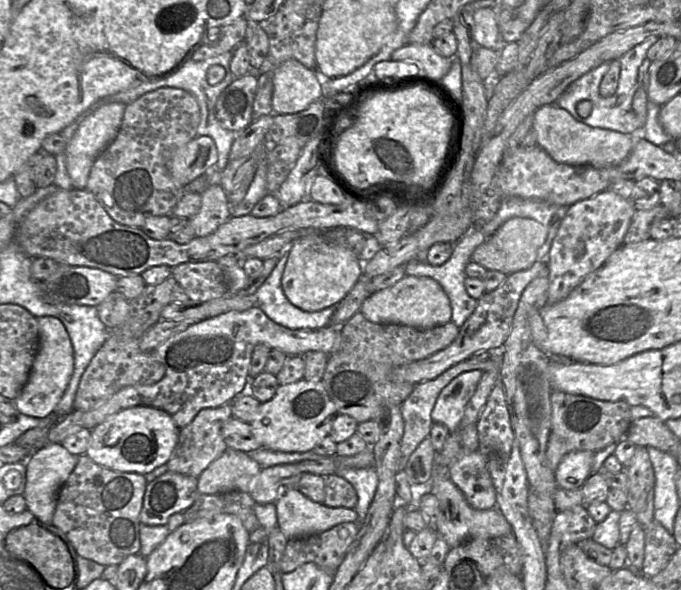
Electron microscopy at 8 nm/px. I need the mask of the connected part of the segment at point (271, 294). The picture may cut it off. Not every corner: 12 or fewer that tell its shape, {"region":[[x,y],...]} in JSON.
{"region":[[287,249],[255,293],[256,305],[289,329],[330,325],[335,306],[306,312],[285,296]]}

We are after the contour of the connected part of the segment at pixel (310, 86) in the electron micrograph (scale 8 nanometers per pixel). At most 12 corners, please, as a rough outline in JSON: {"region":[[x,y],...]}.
{"region":[[287,60],[273,70],[274,114],[322,97],[316,71]]}

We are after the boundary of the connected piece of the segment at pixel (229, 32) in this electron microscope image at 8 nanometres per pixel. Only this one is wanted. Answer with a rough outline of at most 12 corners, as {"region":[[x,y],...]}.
{"region":[[248,20],[220,29],[216,43],[202,45],[194,61],[232,51],[245,39]]}

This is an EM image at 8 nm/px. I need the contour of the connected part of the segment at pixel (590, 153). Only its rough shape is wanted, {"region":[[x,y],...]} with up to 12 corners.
{"region":[[546,104],[537,145],[556,162],[610,168],[635,140]]}

